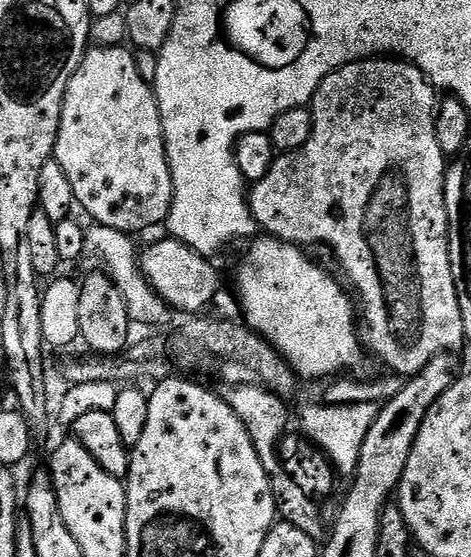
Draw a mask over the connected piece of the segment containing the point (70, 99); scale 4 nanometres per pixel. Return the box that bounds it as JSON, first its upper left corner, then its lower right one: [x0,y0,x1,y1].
[53,46,173,236]

